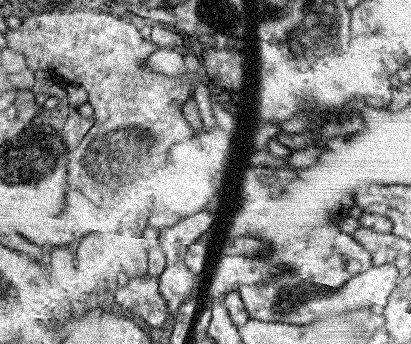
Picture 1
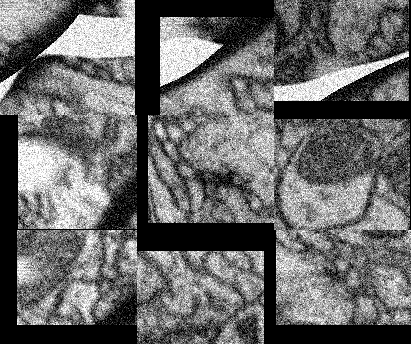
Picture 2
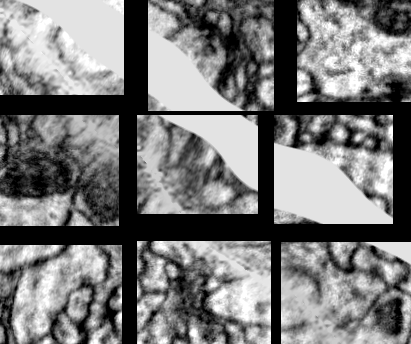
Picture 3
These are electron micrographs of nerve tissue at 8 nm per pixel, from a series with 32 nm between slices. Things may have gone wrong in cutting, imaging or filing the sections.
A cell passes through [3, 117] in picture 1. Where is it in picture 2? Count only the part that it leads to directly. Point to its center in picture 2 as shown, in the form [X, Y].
[293, 133]

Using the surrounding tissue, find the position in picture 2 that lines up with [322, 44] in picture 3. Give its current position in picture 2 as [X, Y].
[55, 214]

